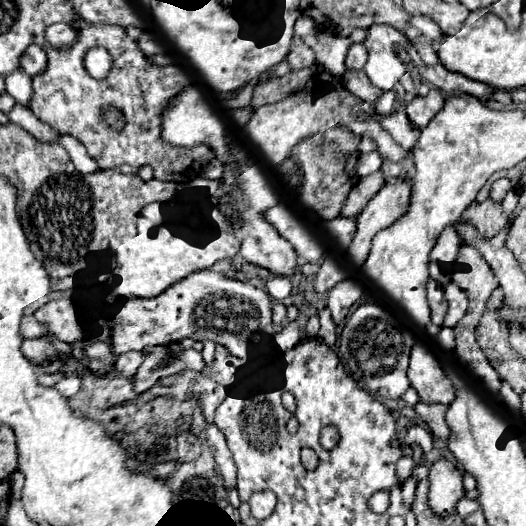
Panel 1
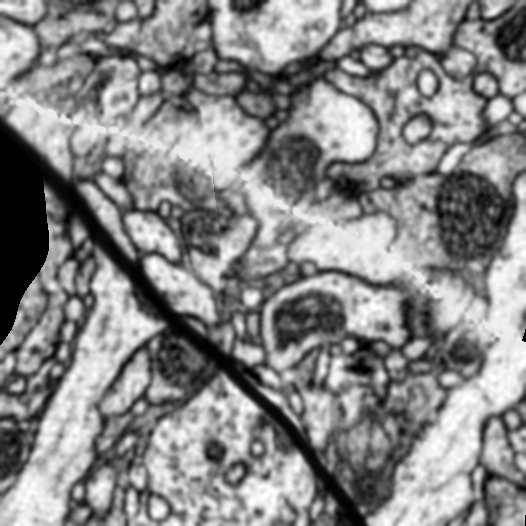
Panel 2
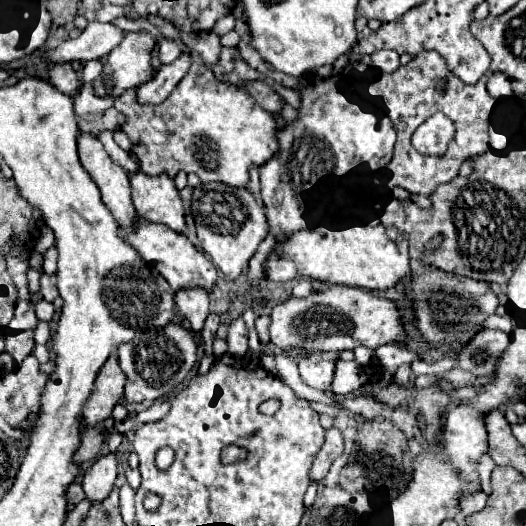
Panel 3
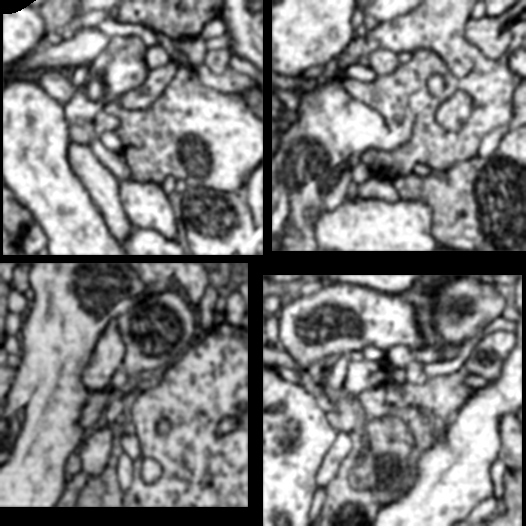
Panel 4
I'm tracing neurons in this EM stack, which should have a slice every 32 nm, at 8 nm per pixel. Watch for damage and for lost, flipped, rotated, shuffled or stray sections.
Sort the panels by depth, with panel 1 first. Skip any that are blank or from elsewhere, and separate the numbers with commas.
1, 2, 4, 3

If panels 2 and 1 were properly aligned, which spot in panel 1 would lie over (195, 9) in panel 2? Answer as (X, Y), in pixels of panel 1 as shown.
(308, 1)

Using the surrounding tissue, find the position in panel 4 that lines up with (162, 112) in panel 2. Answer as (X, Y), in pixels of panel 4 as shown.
(174, 88)

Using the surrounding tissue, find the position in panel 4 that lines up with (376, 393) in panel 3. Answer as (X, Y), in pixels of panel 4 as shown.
(385, 393)

